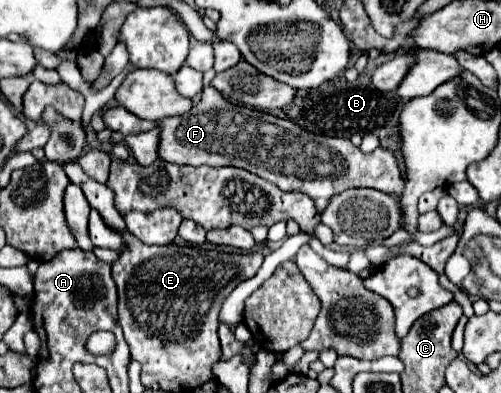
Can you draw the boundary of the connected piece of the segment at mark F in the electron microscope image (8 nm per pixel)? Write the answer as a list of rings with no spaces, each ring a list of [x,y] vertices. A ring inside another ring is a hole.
[[[213,86],[203,88],[201,100],[187,114],[165,118],[163,122],[159,122],[159,128],[161,128],[161,142],[159,142],[161,160],[169,160],[175,164],[187,164],[187,166],[201,166],[201,164],[213,166],[213,168],[235,166],[235,168],[249,170],[261,176],[263,180],[279,186],[285,192],[307,194],[309,198],[313,198],[317,214],[321,214],[327,208],[331,196],[341,194],[347,188],[375,188],[387,194],[397,194],[397,196],[403,194],[405,182],[403,182],[403,176],[399,172],[393,152],[377,148],[375,152],[364,153],[360,147],[351,143],[350,138],[345,138],[345,136],[331,137],[311,134],[299,128],[297,124],[293,124],[291,120],[283,120],[283,118],[271,116],[255,108],[231,104]]]

